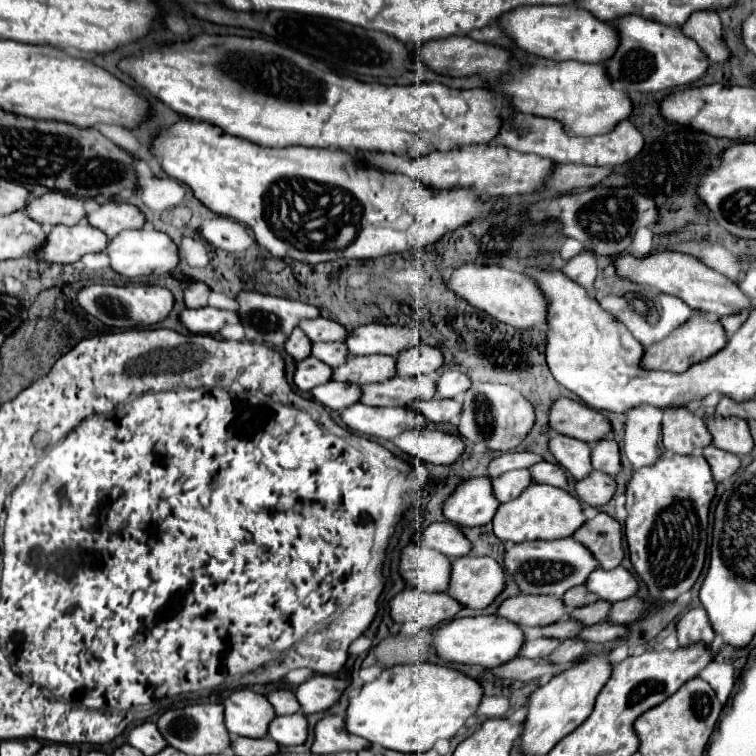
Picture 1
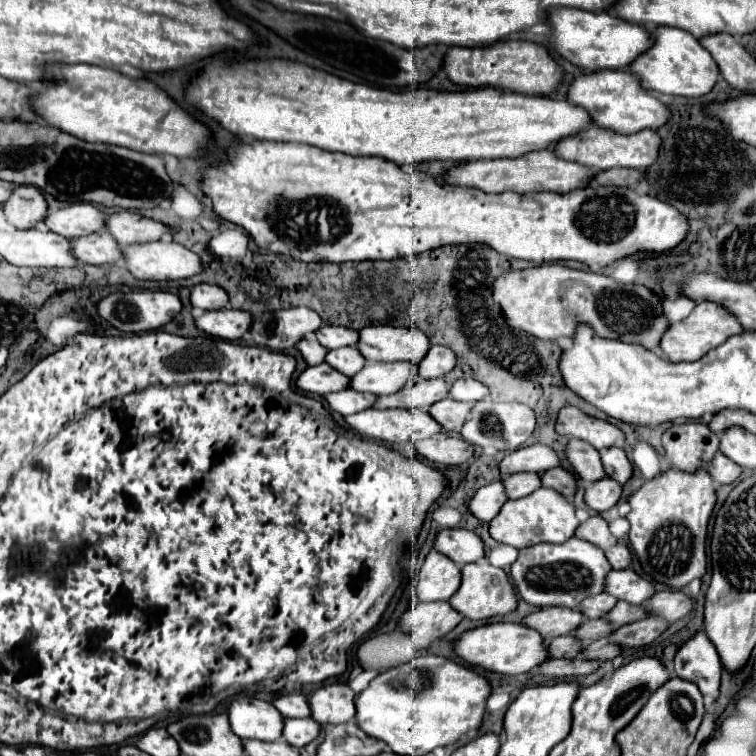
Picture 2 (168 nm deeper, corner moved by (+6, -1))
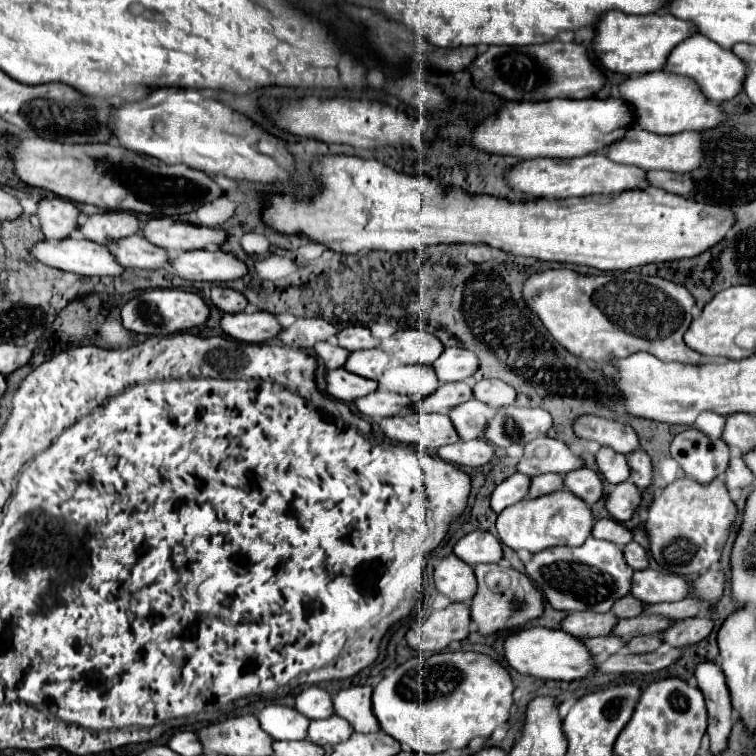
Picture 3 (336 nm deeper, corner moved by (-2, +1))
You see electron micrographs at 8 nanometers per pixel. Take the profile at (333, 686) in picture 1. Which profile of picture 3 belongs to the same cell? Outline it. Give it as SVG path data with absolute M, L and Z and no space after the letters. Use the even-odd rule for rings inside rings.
M350 687L342 689L332 697L334 713L346 719L354 731L374 733L378 731L378 721L372 713L372 687Z

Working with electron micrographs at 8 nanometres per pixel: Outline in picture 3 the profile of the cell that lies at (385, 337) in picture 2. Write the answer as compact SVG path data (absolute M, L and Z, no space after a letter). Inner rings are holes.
M408 329L408 331L396 331L390 339L384 339L380 343L380 349L386 351L388 355L398 357L404 363L432 365L444 351L444 345L432 333L420 329Z

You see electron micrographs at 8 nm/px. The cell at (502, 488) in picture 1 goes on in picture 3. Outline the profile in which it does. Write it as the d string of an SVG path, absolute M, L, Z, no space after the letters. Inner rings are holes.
M544 473L544 475L536 475L532 477L532 485L530 485L530 497L540 497L552 491L558 491L564 487L562 483L562 475L558 473Z

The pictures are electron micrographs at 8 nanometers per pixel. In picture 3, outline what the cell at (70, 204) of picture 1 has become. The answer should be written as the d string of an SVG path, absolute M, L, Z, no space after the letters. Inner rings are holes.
M106 211L82 217L78 221L78 231L94 243L108 245L114 239L138 233L140 221L136 215L126 211Z

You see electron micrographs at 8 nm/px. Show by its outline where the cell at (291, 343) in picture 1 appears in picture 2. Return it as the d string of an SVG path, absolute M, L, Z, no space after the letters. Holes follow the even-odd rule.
M314 337L302 339L302 341L296 345L296 349L302 353L302 357L306 359L308 365L320 365L320 363L324 363L324 357L326 357L326 353L328 353L328 349L322 347L322 345L318 343L318 339L314 339Z

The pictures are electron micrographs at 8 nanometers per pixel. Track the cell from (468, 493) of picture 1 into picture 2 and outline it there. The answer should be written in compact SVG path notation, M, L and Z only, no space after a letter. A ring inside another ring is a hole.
M502 481L490 483L482 489L478 489L470 501L470 511L474 517L482 519L482 521L490 521L494 519L496 513L500 513L502 505L508 501L506 489Z

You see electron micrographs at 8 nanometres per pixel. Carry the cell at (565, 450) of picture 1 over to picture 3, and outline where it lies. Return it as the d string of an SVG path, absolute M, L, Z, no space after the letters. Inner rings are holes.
M600 447L598 449L596 463L598 463L598 469L604 475L604 479L608 479L608 483L612 483L612 485L622 483L630 477L630 467L628 467L626 455L616 453L610 447Z

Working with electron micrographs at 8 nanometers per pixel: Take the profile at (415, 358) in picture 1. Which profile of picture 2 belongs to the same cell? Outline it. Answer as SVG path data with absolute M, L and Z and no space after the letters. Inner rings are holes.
M432 345L430 353L420 363L420 377L422 379L436 379L450 373L456 365L456 355L452 349L442 345Z

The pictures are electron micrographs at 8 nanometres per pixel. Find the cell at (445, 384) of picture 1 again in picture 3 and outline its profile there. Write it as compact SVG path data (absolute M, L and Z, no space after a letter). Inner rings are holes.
M498 379L476 381L472 391L474 391L474 399L478 399L478 401L494 407L494 409L512 405L516 399L516 391L508 383L498 381Z

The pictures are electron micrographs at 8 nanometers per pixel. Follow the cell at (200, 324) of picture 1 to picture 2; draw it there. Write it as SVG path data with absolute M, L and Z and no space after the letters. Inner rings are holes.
M220 309L220 311L202 311L196 315L196 325L204 333L224 339L224 341L238 341L250 331L252 315L238 309Z

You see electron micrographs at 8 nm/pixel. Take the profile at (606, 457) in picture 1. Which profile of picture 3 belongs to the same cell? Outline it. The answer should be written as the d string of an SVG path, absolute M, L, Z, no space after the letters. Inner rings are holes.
M638 449L638 451L632 451L626 459L630 465L630 481L640 489L648 487L652 483L652 461L648 453Z

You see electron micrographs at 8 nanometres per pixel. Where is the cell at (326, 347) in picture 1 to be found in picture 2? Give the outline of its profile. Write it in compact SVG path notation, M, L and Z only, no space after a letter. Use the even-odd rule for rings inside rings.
M340 347L328 351L326 363L348 377L354 377L360 369L366 367L368 361L362 357L362 353L356 347Z

